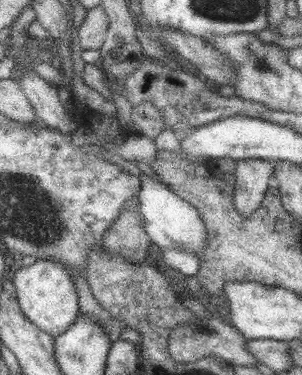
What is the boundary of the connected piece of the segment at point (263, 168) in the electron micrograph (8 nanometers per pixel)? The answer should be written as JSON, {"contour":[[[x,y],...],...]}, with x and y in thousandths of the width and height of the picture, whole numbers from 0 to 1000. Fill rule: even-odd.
{"contour":[[[798,424],[781,432],[768,539],[791,573],[831,573],[897,493],[907,435],[868,424]]]}

